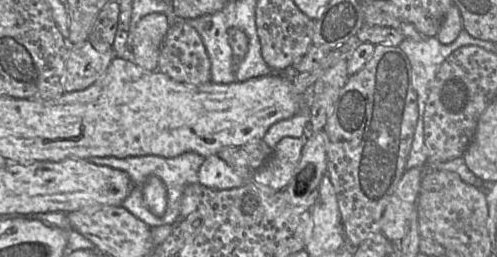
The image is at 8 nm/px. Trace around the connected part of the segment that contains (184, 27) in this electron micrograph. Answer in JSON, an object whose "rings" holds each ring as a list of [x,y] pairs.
{"rings":[[[183,20],[172,23],[162,41],[158,71],[181,83],[211,82],[211,62],[200,34]]]}

